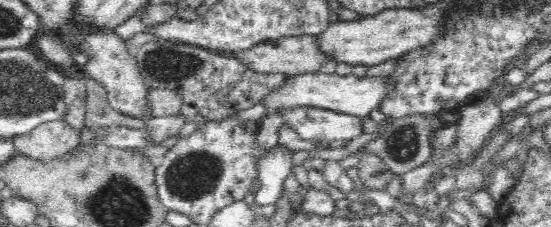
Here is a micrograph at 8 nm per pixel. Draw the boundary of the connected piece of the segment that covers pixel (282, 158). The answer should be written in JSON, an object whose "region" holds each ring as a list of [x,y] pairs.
{"region":[[[278,144],[257,160],[260,187],[256,190],[254,202],[261,206],[279,202],[283,196],[283,182],[292,172],[291,157],[294,153],[286,145]]]}

